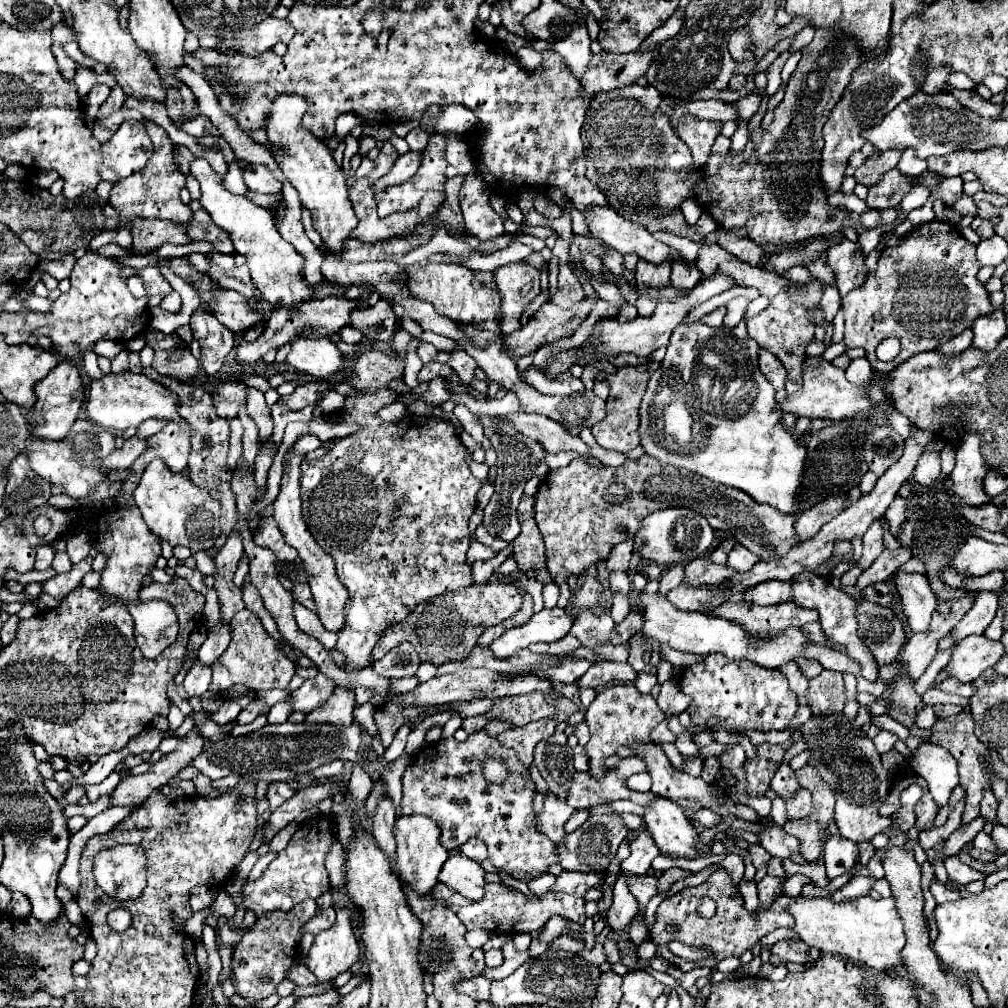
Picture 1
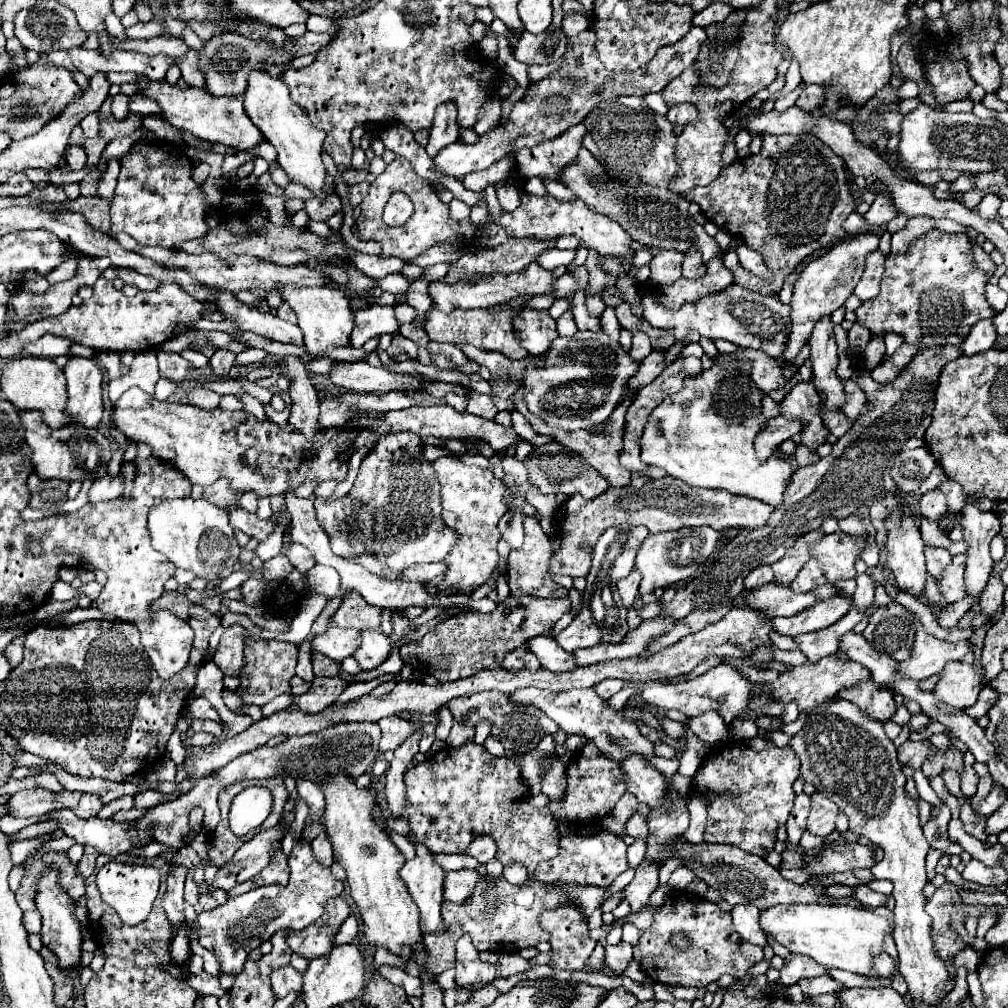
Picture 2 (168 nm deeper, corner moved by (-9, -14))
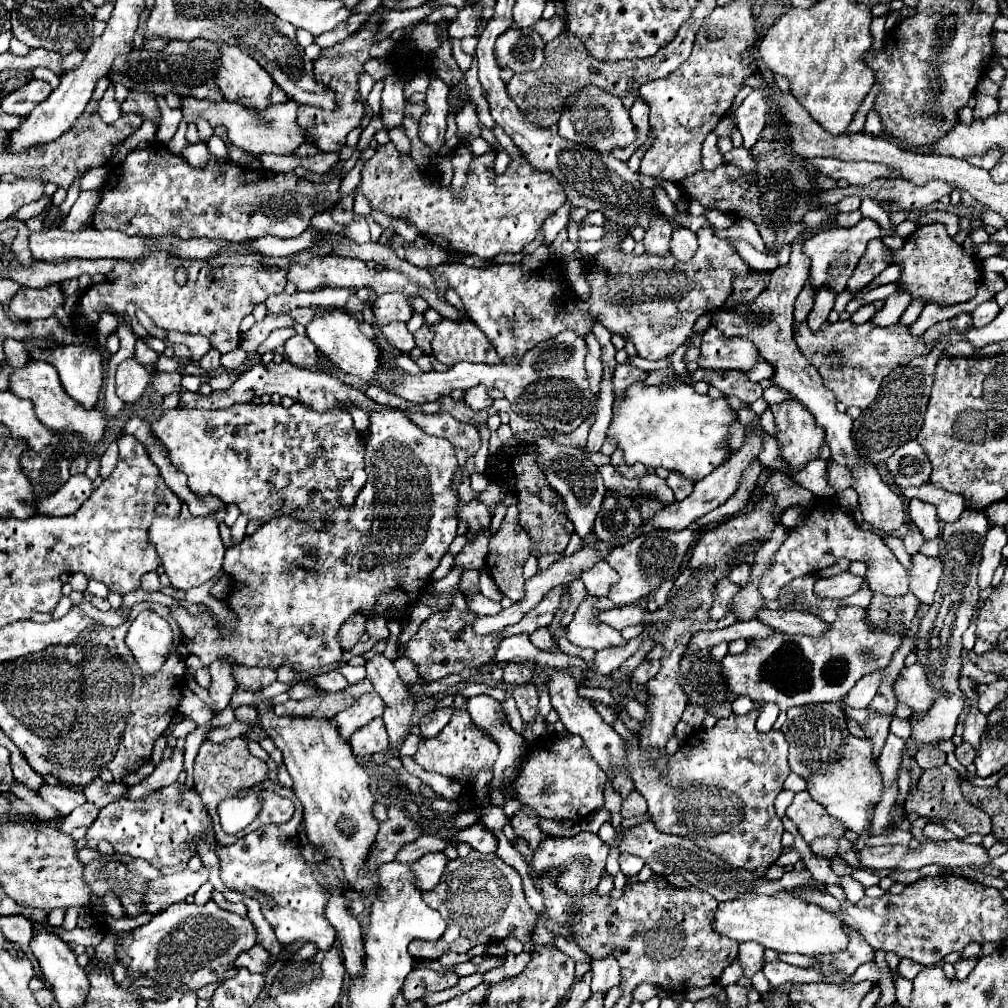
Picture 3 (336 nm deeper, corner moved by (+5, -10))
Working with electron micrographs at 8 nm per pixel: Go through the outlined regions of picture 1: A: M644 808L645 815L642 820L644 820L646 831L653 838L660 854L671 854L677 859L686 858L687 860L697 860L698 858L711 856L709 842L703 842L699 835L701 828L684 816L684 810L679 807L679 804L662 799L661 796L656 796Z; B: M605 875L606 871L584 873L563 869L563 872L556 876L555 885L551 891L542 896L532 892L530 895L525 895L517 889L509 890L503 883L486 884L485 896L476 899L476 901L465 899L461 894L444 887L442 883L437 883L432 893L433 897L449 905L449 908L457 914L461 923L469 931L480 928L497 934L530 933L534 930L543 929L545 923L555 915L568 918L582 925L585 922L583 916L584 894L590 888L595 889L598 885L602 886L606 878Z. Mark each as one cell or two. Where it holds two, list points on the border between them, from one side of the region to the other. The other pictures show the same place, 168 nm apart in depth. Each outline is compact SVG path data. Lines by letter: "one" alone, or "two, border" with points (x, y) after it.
A: one
B: one

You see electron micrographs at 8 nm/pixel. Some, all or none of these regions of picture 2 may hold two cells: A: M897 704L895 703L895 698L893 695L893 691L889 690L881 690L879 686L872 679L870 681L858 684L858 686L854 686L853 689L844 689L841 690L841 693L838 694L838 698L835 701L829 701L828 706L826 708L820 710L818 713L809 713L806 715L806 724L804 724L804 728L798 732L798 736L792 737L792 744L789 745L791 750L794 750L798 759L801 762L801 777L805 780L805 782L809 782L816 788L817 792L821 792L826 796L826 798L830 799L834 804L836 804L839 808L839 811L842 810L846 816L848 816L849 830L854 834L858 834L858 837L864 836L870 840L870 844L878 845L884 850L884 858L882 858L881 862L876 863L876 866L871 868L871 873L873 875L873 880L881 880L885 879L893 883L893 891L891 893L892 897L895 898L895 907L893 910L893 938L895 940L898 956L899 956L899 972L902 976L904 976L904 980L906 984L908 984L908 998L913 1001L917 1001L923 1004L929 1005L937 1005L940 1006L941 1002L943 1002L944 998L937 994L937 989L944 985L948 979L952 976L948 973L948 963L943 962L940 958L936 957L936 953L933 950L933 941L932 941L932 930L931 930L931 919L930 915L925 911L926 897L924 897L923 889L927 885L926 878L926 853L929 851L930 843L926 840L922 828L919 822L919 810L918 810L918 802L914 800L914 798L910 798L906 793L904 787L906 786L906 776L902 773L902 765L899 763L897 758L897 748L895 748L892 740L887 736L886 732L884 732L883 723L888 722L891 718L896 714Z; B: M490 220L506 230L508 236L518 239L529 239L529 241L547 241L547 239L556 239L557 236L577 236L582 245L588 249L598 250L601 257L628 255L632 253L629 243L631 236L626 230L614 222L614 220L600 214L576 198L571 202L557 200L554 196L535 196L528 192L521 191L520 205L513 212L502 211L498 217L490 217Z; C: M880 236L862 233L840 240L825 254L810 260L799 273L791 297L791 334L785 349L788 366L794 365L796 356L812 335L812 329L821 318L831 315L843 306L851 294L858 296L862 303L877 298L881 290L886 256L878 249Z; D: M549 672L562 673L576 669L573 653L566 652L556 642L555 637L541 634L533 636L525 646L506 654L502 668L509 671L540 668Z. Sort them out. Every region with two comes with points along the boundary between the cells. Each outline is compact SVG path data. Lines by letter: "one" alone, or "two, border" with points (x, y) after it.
A: two, border (838, 698), (846, 699), (872, 720), (883, 722)
B: one
C: two, border (878, 250), (875, 249), (866, 257), (863, 272), (853, 293)
D: two, border (524, 647), (539, 661), (540, 667)

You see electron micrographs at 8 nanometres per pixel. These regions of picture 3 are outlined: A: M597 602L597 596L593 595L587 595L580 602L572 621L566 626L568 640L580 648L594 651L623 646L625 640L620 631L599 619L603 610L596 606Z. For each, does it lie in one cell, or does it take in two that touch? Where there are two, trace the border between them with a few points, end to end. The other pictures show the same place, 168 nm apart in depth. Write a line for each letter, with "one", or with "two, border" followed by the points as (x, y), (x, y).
A: one

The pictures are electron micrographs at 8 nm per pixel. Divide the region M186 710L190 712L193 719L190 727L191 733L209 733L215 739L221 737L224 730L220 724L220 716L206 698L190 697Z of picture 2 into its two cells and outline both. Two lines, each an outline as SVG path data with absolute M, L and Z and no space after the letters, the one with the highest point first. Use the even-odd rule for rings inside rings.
M190 697L186 710L190 712L192 719L199 718L208 720L215 720L215 722L221 722L218 711L214 709L214 706L202 697Z
M193 719L190 727L191 733L209 733L211 736L214 736L215 739L221 737L224 730L222 730L221 724L219 722L215 722L215 720L205 719Z

